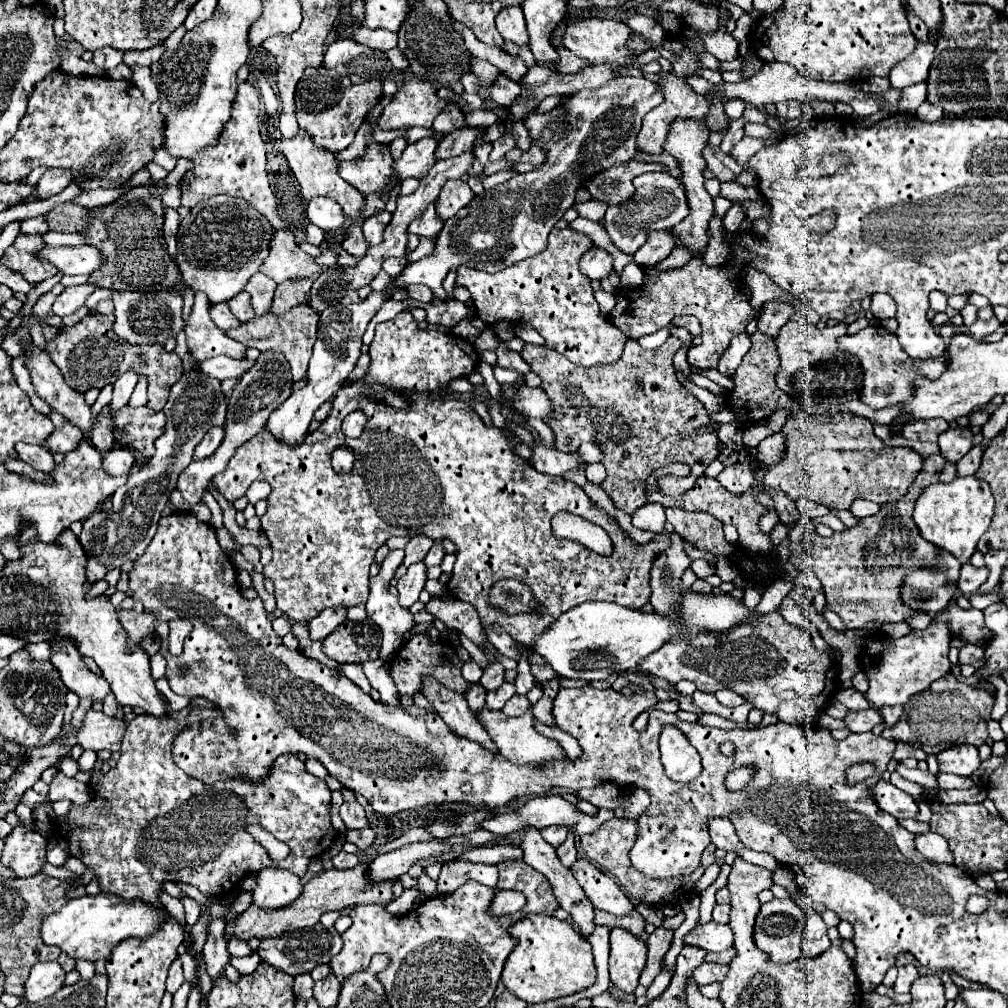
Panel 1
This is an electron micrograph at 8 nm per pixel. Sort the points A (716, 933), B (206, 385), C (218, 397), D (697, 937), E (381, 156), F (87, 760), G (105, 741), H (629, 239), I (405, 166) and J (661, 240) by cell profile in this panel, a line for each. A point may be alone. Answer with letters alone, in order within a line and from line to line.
A D
B C
E
F
G
H
I
J

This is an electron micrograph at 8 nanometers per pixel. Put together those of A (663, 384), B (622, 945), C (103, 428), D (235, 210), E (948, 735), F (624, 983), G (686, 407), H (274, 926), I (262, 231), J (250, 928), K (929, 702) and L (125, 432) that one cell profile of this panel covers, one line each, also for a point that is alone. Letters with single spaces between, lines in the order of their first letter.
A G
B F
C
D I
E K
H J
L

